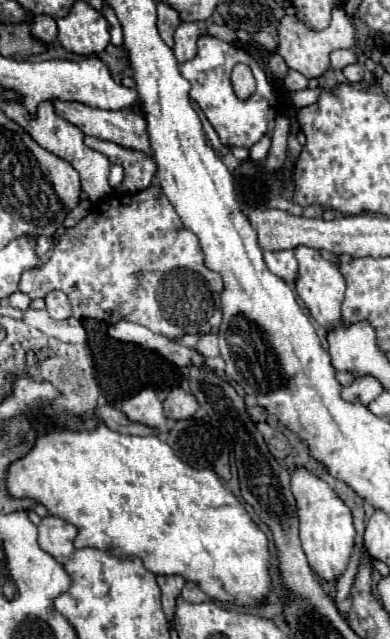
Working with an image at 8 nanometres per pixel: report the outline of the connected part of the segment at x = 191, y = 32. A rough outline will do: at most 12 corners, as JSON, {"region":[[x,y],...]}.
{"region":[[182,23],[174,33],[174,55],[184,63],[196,55],[200,29]]}

